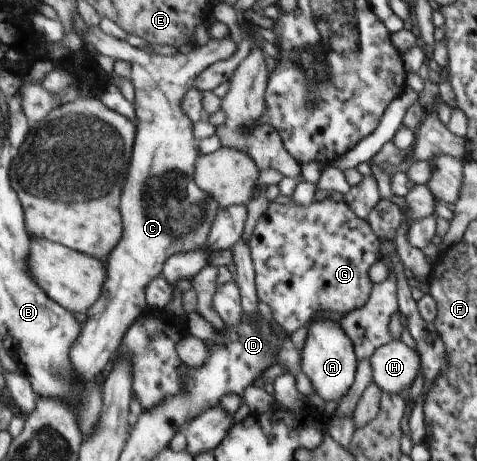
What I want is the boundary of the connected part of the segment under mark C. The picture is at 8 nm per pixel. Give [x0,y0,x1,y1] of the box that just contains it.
[69,16,236,384]

